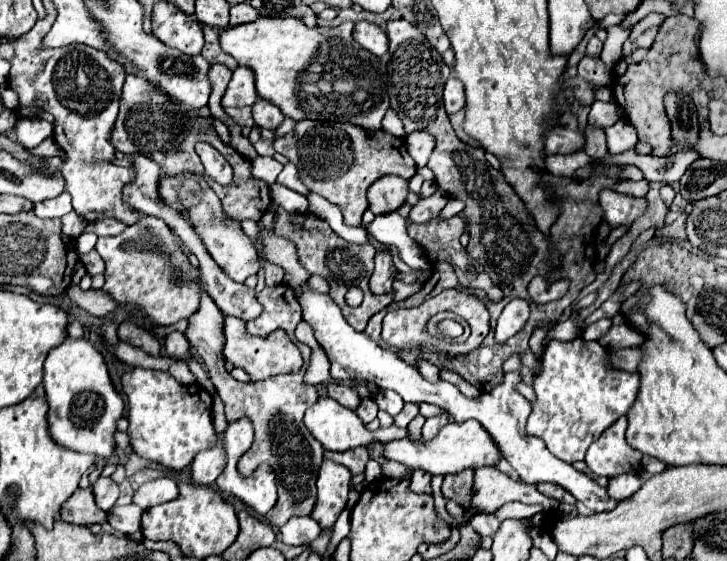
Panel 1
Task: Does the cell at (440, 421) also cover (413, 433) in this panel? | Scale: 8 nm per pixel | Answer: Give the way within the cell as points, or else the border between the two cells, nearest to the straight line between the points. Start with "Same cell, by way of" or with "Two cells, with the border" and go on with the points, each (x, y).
Two cells, with the border (422, 439), (422, 428), (424, 427), (424, 424), (426, 423), (427, 419)

